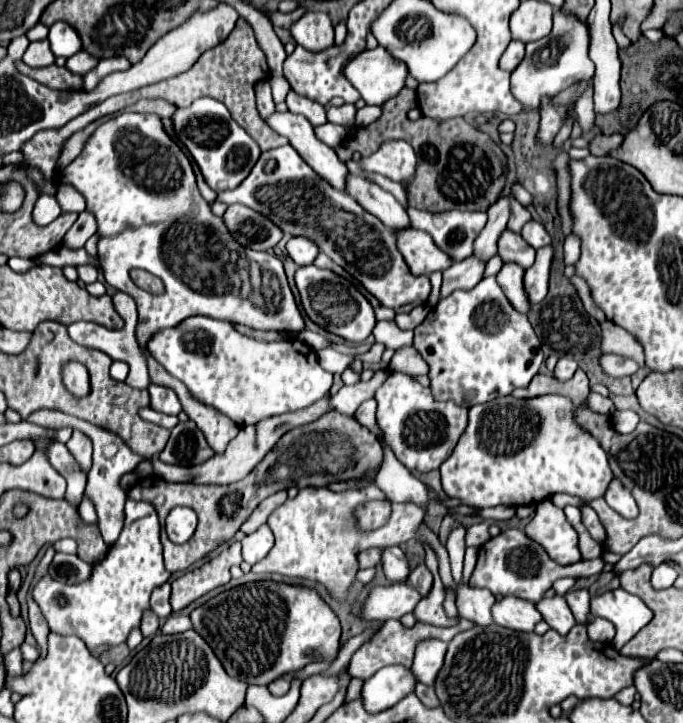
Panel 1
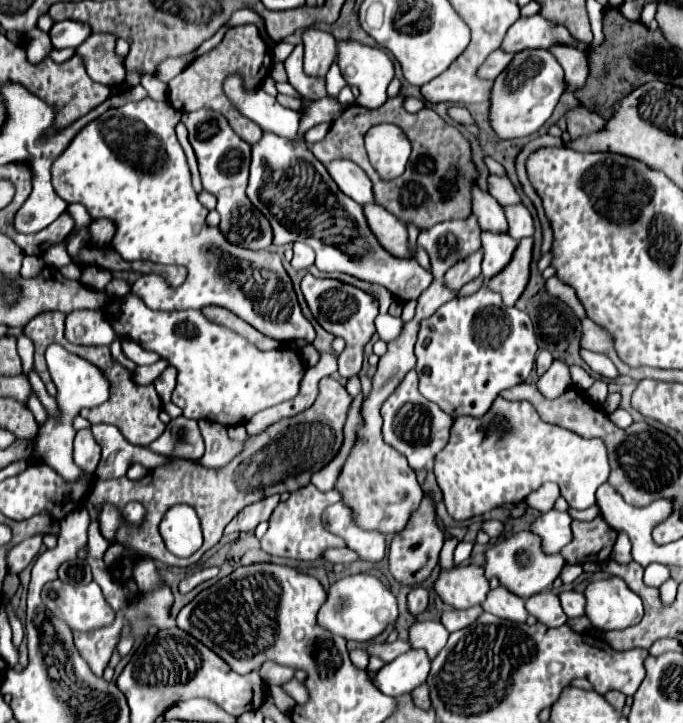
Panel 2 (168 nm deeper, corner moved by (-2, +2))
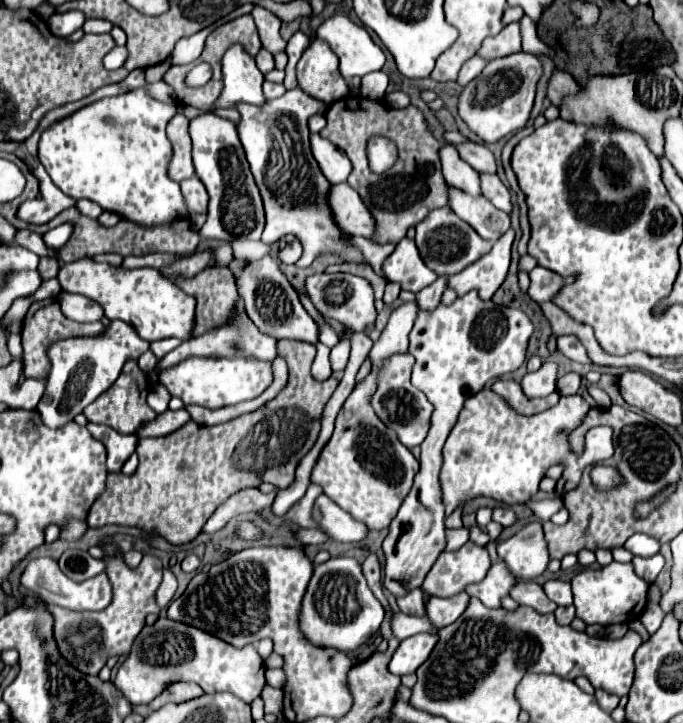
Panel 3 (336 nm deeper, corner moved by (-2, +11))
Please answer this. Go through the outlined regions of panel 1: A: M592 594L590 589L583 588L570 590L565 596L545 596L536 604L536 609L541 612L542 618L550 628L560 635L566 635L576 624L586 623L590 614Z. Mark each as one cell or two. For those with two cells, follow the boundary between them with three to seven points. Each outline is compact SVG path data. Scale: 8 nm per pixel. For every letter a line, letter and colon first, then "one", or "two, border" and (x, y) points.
A: two, border (565, 596), (564, 600), (577, 623)

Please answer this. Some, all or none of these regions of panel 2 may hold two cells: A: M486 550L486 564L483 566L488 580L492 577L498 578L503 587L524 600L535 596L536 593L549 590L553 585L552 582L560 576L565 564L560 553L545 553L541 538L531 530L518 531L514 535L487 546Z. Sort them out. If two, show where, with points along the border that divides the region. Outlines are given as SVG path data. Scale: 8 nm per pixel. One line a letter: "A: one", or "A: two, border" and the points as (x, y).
A: one

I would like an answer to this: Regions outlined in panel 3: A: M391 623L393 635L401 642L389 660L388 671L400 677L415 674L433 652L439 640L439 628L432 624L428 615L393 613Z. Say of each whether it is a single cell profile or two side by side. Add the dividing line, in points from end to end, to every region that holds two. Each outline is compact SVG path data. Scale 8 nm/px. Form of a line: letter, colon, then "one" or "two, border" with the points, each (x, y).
A: two, border (436, 635), (420, 632), (405, 637), (401, 641)

